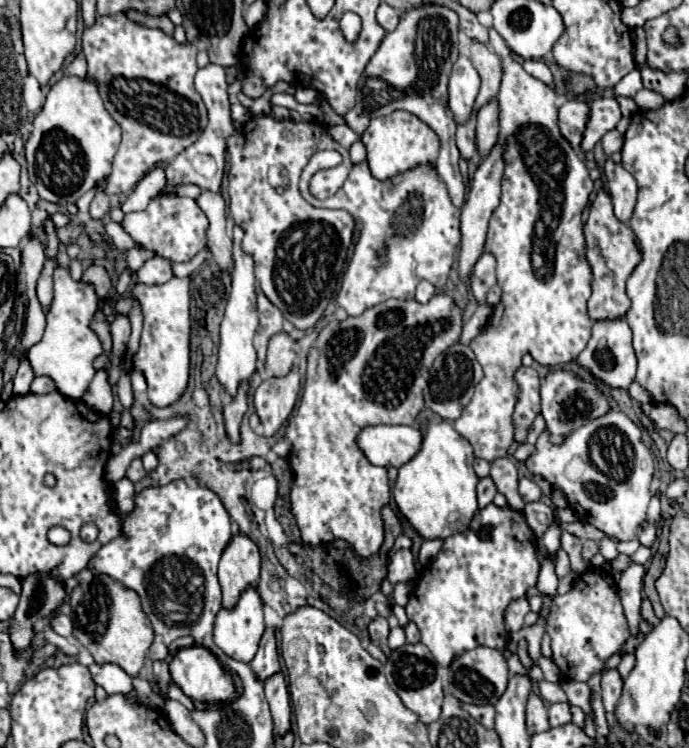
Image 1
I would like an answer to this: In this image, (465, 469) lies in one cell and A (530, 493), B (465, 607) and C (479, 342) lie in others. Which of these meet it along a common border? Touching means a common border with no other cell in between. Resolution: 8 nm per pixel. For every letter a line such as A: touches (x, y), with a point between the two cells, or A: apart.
A: apart
B: touches (465, 530)
C: touches (464, 438)

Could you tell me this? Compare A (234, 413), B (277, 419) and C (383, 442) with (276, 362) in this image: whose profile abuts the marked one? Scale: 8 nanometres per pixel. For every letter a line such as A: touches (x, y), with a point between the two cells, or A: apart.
A: apart
B: touches (284, 374)
C: apart

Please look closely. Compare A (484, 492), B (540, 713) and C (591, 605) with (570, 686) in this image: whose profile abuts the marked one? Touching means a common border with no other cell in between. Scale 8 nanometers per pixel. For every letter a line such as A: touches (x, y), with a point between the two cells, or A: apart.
A: apart
B: apart
C: touches (575, 679)

